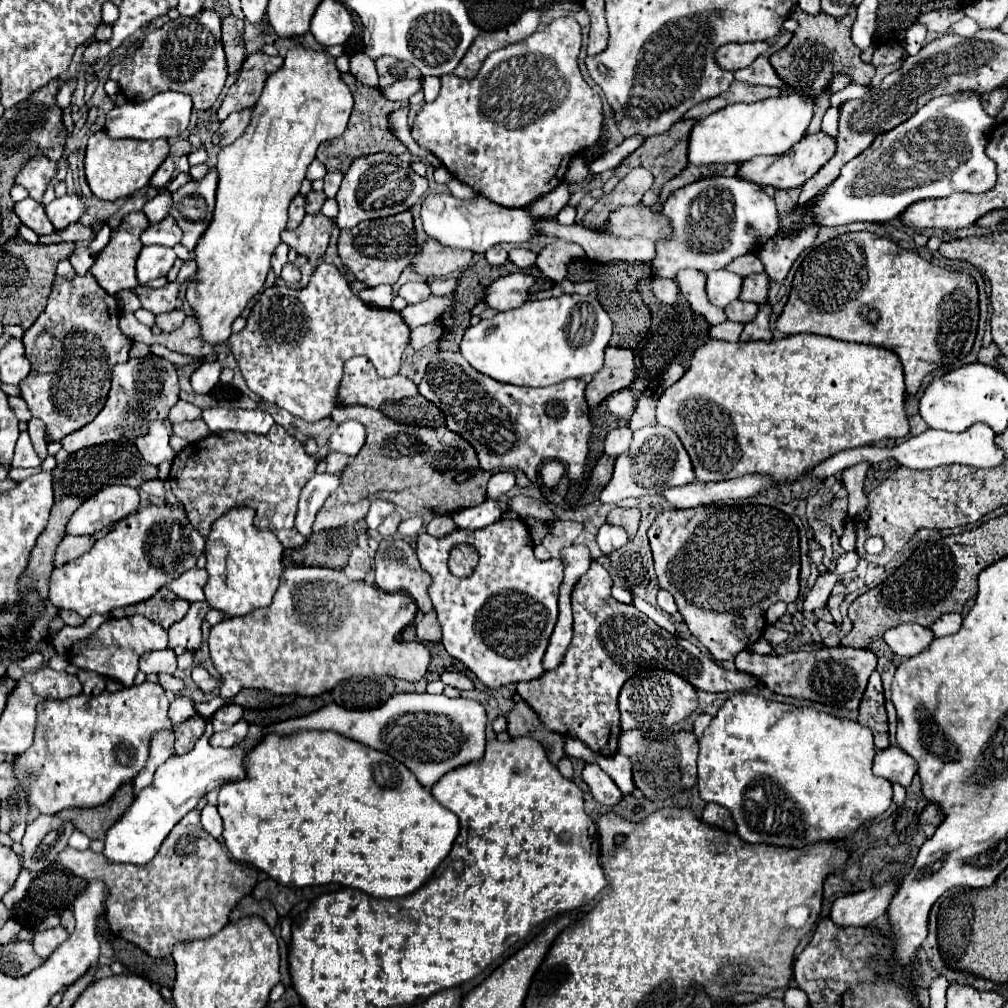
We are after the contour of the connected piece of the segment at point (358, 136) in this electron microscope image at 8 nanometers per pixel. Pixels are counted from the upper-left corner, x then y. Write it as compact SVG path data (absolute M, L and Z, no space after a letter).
M366 94L364 98L374 98L372 102L374 102L374 106L378 104L378 110L362 112L362 110L356 110L356 108L354 108L352 114L350 114L350 122L348 122L346 132L344 132L340 138L328 140L328 142L324 142L324 144L318 148L316 158L326 166L328 172L346 172L346 170L350 168L350 162L352 162L354 158L358 158L358 156L368 156L368 154L376 154L376 152L390 152L390 154L394 154L394 156L400 156L402 152L406 152L406 146L404 146L398 138L392 136L390 126L388 126L388 116L396 110L396 108L394 108L394 102L390 102L390 100L386 100L386 98L382 100L380 94L378 94L378 98L376 98L376 94L372 94L372 96Z

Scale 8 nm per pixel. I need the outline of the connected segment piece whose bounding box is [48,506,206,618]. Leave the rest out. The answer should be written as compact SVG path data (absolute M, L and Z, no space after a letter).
M170 506L140 508L128 518L120 520L118 526L104 538L100 538L88 552L84 552L70 564L62 564L62 568L54 568L48 586L48 600L56 610L74 610L82 618L88 618L90 614L108 614L114 608L138 604L154 596L158 588L178 578L188 568L196 566L196 558L204 552L204 544L206 540L198 534L198 530L190 524L182 510Z

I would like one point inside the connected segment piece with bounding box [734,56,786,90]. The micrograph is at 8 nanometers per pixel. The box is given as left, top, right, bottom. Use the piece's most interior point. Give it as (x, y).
(760, 72)

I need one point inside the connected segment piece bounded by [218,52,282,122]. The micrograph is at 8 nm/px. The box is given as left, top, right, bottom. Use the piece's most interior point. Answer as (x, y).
(257, 67)

